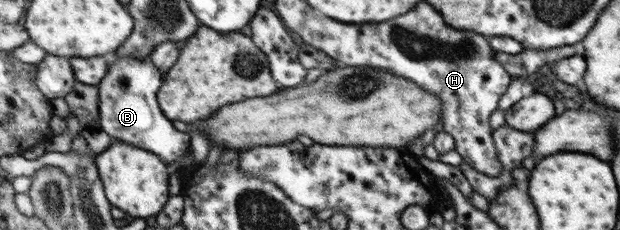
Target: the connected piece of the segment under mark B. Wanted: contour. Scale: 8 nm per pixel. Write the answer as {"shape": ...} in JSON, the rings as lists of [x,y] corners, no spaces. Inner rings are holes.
{"shape":[[[126,55],[124,58],[116,59],[98,84],[99,120],[96,126],[114,140],[124,141],[158,155],[170,166],[171,171],[175,171],[183,154],[191,149],[190,136],[178,132],[172,126],[172,122],[162,114],[156,102],[158,100],[156,92],[160,86],[162,86],[162,74],[152,62],[148,62],[148,58],[138,60]]]}

